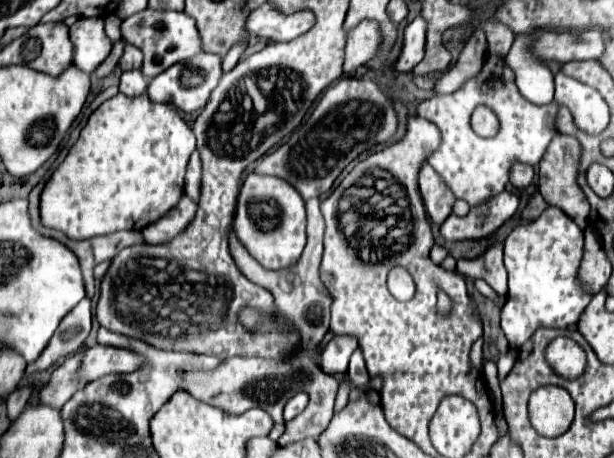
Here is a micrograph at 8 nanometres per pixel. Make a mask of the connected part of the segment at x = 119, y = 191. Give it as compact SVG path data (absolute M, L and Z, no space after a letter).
M146 93L138 97L116 97L104 101L80 131L78 141L68 151L68 157L52 173L40 197L42 221L50 229L60 229L72 239L90 239L116 231L138 231L162 219L178 205L184 195L184 175L190 153L196 149L196 139L188 123L174 107L154 103Z

